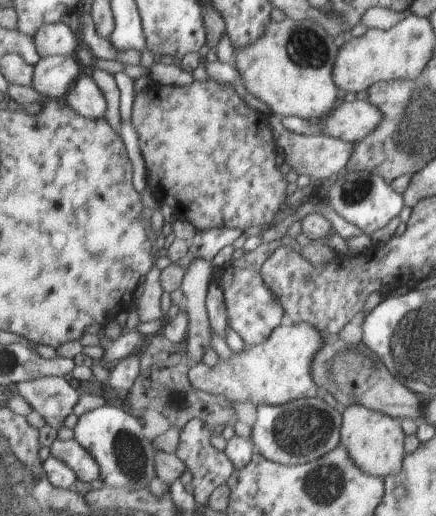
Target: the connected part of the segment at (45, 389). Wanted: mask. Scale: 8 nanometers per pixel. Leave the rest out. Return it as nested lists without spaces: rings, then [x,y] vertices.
[[[45,376],[17,385],[17,392],[31,404],[31,408],[43,416],[46,424],[56,430],[63,428],[67,416],[79,402],[80,395],[64,377]]]

